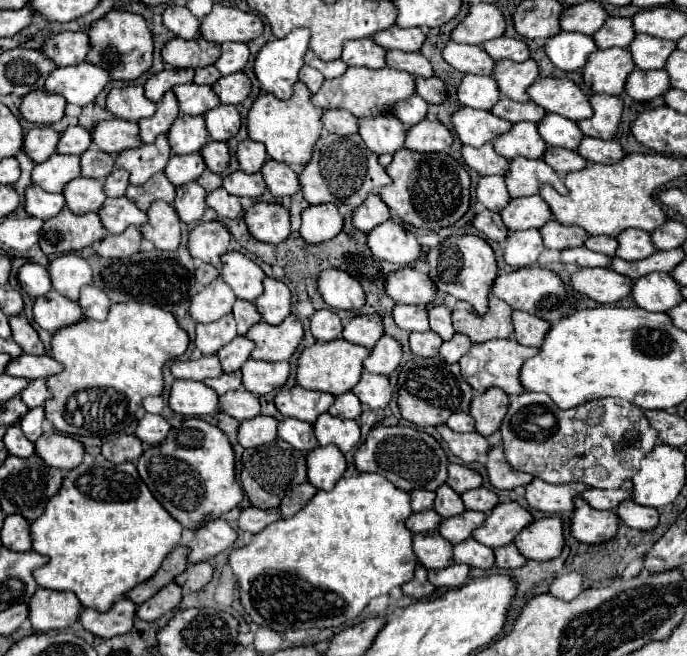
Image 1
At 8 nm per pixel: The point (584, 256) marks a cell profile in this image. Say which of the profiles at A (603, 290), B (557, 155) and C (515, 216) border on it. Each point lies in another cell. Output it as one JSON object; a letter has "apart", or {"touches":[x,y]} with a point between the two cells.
{"A":{"touches":[595,266]},"B":"apart","C":"apart"}

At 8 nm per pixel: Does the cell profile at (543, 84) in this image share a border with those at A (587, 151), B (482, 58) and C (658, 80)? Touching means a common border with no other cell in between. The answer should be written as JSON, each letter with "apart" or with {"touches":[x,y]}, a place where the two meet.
{"A":"apart","B":"apart","C":"apart"}

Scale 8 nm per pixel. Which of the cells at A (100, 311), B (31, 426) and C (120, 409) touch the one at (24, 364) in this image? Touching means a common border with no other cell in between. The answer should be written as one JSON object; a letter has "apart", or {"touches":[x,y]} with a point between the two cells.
{"A":"apart","B":"apart","C":{"touches":[57,362]}}

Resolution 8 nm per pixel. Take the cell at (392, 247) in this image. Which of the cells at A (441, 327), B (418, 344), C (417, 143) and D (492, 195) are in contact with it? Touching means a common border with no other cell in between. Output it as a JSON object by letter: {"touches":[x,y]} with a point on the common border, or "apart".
{"A":"apart","B":"apart","C":"apart","D":"apart"}

